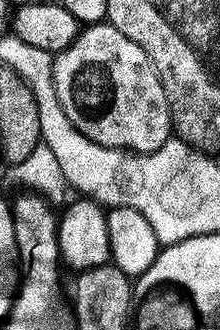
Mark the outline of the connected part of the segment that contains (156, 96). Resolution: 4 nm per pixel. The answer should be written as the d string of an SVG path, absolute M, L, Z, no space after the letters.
M92 25L81 30L69 48L55 56L54 85L58 89L58 101L66 109L66 117L90 141L119 151L135 151L137 154L157 152L174 135L172 110L169 98L162 87L161 78L154 69L150 57L126 33L118 33L111 25Z

